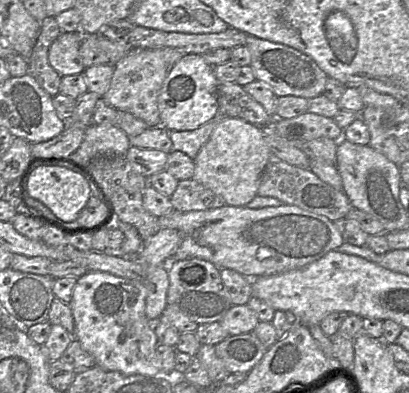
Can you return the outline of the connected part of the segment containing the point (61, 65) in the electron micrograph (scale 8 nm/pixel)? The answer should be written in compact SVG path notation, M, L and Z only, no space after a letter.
M61 32L49 48L49 64L61 77L82 74L85 70L80 56L81 33Z

